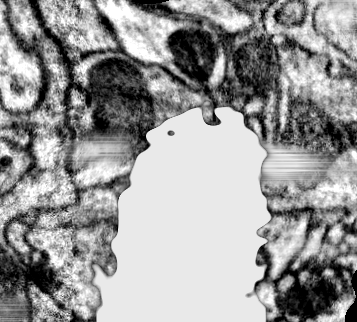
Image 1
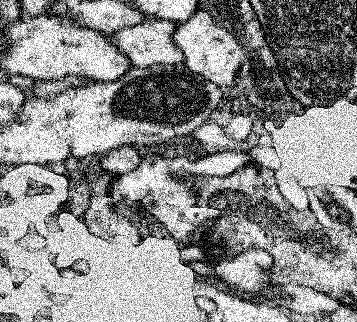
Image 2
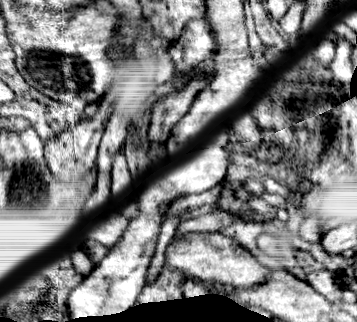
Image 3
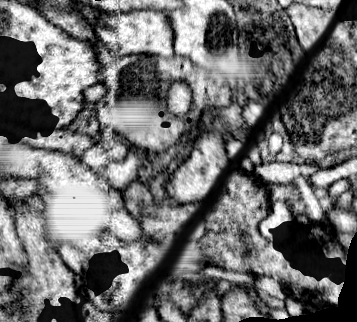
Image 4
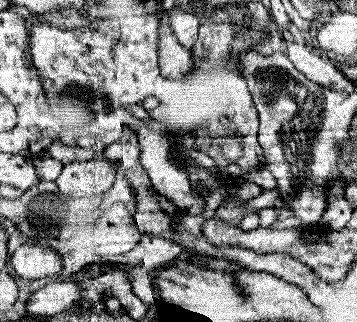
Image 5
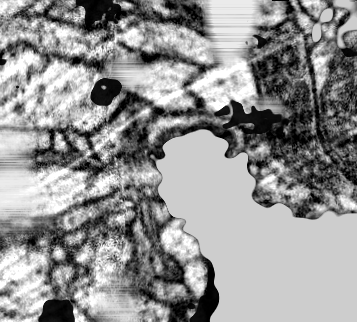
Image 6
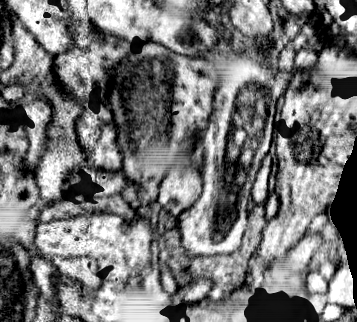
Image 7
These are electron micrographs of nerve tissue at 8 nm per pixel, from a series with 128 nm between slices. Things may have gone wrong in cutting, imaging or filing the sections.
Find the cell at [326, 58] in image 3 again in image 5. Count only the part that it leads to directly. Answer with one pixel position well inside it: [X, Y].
[319, 70]

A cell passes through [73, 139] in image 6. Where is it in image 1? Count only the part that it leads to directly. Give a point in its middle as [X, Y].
[78, 100]

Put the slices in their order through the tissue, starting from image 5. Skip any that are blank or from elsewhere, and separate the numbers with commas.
5, 3, 7, 1, 4, 6, 2

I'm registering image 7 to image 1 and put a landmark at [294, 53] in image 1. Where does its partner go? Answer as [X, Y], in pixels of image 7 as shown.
[305, 42]

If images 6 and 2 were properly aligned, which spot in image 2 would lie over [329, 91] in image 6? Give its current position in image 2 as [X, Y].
[277, 33]

